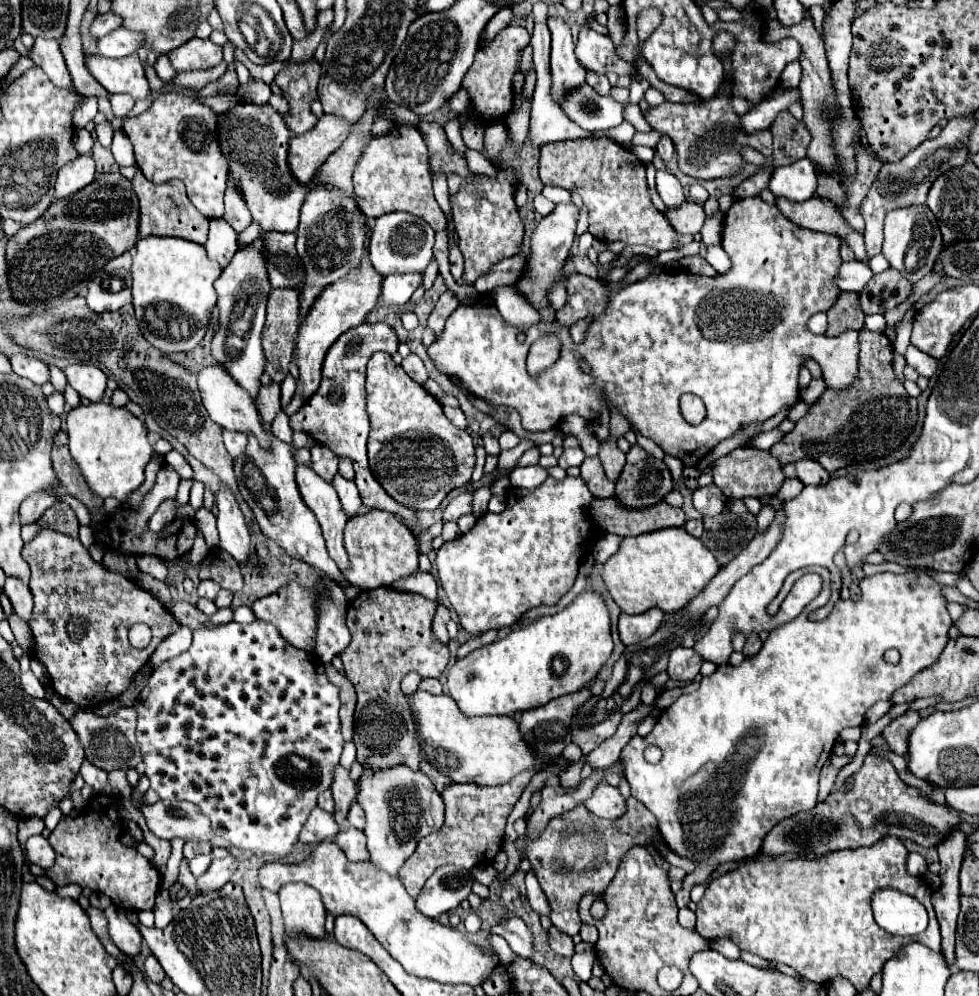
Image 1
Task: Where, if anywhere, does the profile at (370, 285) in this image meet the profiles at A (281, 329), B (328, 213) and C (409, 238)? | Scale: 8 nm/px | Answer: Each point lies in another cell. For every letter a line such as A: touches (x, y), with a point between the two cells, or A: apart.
A: touches (295, 338)
B: touches (334, 282)
C: touches (372, 266)

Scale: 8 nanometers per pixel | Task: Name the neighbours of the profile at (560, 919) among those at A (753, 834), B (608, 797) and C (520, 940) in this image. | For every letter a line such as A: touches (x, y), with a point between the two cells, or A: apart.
A: touches (652, 813)
B: touches (603, 817)
C: apart

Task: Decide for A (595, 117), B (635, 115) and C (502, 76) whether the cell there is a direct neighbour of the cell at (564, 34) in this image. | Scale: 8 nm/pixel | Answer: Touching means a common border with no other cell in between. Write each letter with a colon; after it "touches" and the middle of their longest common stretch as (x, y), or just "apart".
A: touches (572, 91)
B: apart
C: apart

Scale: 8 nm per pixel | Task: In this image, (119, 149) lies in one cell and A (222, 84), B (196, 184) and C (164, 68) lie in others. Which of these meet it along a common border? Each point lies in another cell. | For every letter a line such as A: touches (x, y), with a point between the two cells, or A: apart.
A: apart
B: touches (130, 143)
C: apart

